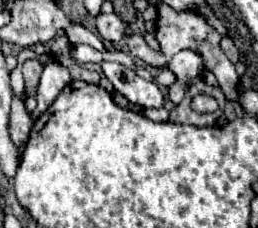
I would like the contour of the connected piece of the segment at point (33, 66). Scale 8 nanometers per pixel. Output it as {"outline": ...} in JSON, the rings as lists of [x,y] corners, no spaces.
{"outline":[[[26,60],[22,64],[22,74],[24,74],[24,80],[26,80],[26,92],[30,96],[36,94],[36,86],[38,86],[42,70],[44,70],[44,66],[38,60]]]}

